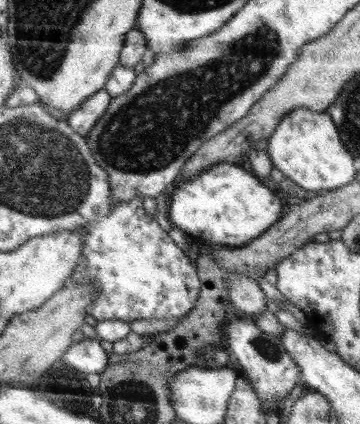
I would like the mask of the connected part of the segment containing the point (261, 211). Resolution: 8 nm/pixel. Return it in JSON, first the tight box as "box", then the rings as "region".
{"box":[167,163,283,246],"region":[[[218,163],[169,191],[167,217],[189,240],[244,246],[262,236],[283,215],[280,198],[235,163]]]}

